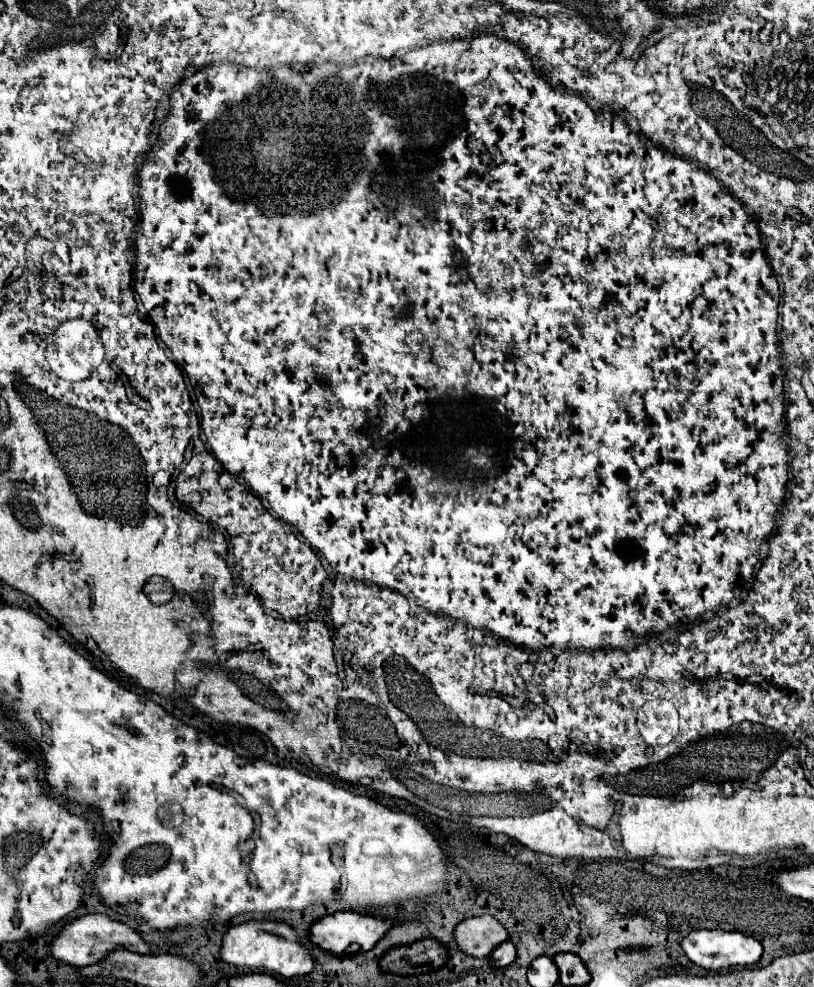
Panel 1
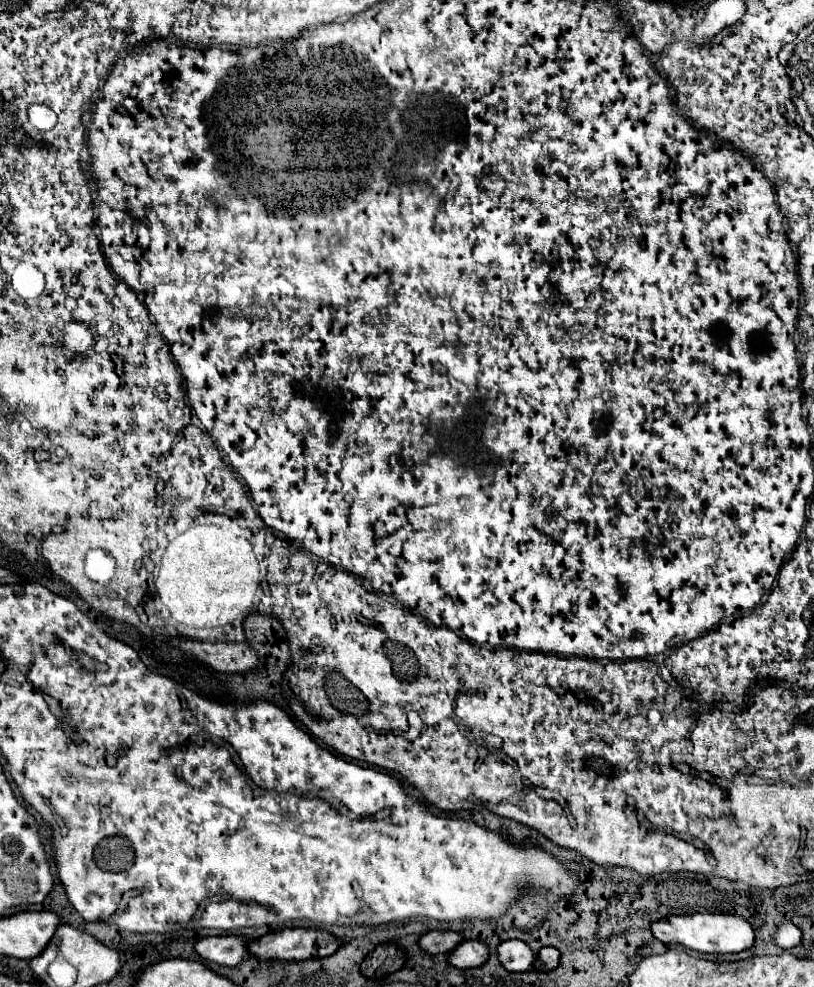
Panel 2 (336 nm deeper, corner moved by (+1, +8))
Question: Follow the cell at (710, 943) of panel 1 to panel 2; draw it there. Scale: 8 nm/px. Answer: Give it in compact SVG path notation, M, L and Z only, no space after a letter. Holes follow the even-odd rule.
M695 913L695 915L673 915L651 925L653 935L663 943L679 943L699 953L741 953L751 949L755 943L753 927L739 915L729 913Z

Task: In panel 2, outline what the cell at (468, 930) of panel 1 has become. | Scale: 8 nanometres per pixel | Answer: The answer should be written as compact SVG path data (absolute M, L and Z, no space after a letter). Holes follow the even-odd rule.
M429 931L419 939L419 945L423 951L437 955L437 953L451 953L461 941L463 935L457 931Z

